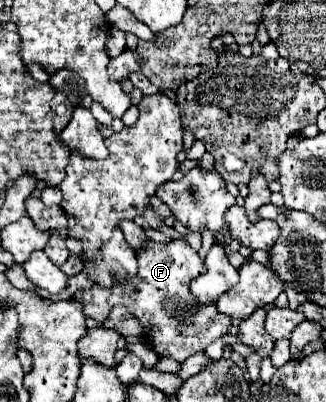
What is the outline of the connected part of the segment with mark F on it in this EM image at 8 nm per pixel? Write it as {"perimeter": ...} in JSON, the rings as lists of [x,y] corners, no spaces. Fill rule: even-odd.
{"perimeter":[[[148,240],[146,248],[138,250],[136,256],[138,274],[124,286],[106,290],[96,284],[90,290],[74,296],[74,300],[82,304],[82,310],[84,314],[88,314],[88,318],[94,318],[102,324],[108,318],[110,310],[122,304],[142,324],[144,336],[152,338],[148,340],[152,350],[158,356],[174,358],[178,362],[184,362],[192,354],[206,350],[208,344],[228,334],[232,320],[216,310],[216,302],[198,304],[198,300],[190,292],[190,282],[204,274],[206,266],[186,240],[172,240],[170,244],[158,244]]]}

